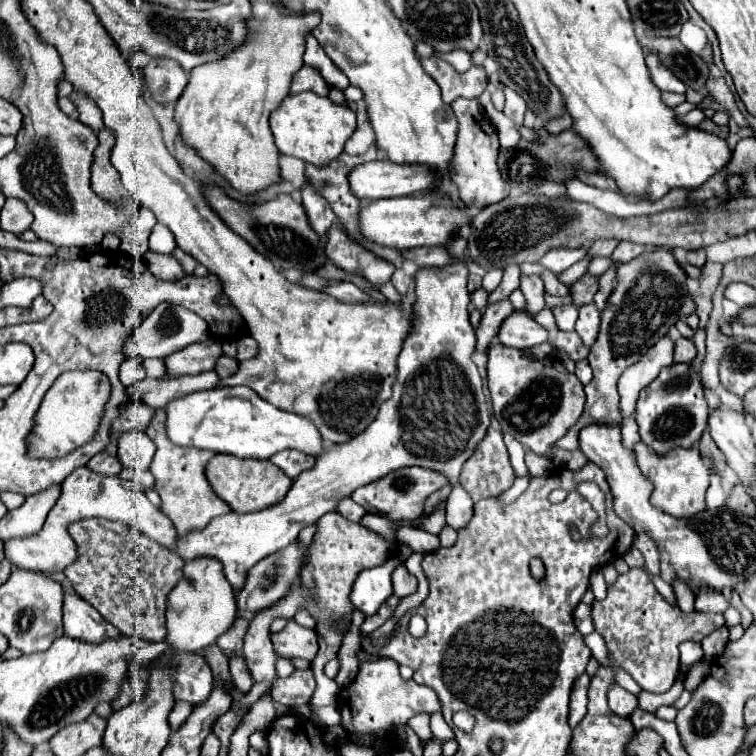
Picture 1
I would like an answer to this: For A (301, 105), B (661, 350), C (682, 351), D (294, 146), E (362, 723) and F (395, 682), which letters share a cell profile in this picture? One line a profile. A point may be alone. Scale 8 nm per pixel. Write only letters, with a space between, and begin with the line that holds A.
A D
B
C
E F

